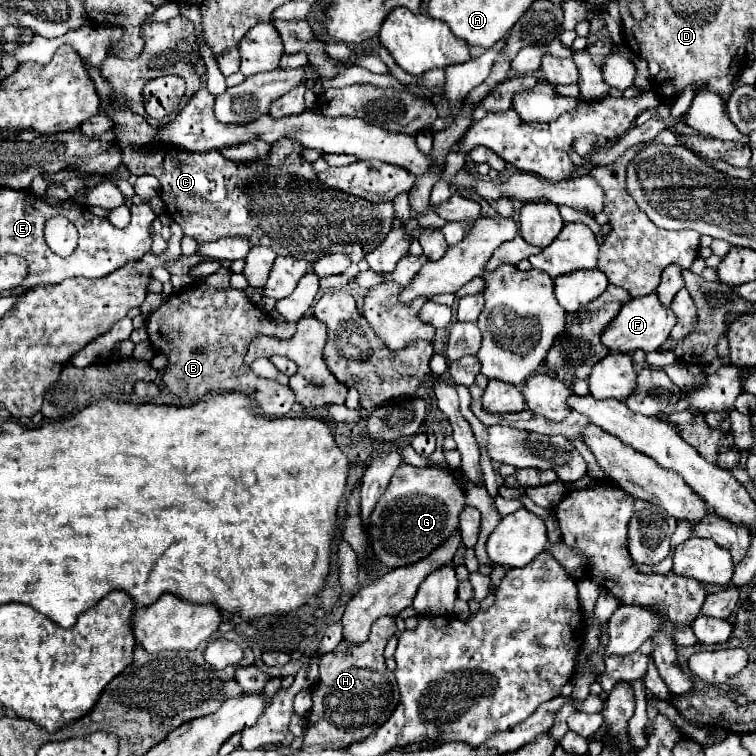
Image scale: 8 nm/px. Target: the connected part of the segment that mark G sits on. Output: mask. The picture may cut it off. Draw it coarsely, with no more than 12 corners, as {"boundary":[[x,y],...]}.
{"boundary":[[401,464],[371,514],[389,568],[459,530],[465,492],[447,468]]}

